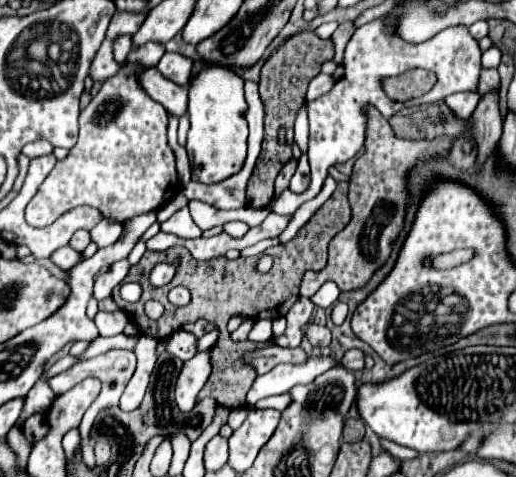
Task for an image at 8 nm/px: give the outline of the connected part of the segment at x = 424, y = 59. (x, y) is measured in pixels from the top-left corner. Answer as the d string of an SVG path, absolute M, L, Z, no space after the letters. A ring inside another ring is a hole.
M374 20L358 28L346 46L344 78L338 80L328 94L308 102L308 126L310 126L308 160L310 160L310 172L312 172L310 188L304 194L294 194L288 190L272 206L272 212L278 212L278 214L296 212L302 202L314 198L322 190L326 180L326 170L330 166L338 162L346 162L358 154L358 150L364 146L364 106L374 106L384 118L390 118L406 106L438 102L440 98L446 98L448 94L478 90L478 80L482 70L480 56L482 52L478 48L478 42L468 34L466 26L444 30L442 34L430 38L430 42L426 44L404 42L392 30L384 28L382 20ZM414 68L424 68L434 72L438 78L434 88L426 96L420 96L408 102L390 102L390 98L386 96L382 88L382 80L390 76L400 76Z

